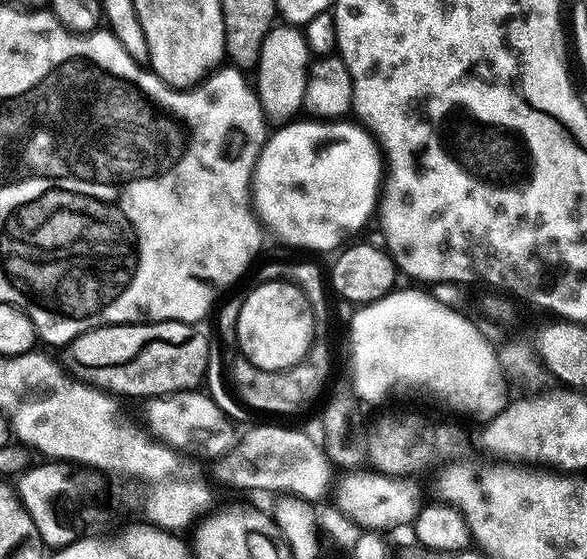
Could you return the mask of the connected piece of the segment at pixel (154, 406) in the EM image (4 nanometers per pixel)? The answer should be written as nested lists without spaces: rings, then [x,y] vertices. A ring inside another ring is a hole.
[[[194,390],[191,392],[173,393],[170,396],[154,397],[148,404],[147,423],[148,429],[162,443],[178,450],[195,447],[207,454],[219,456],[238,445],[239,434],[234,426],[221,410],[220,406],[204,391]]]

